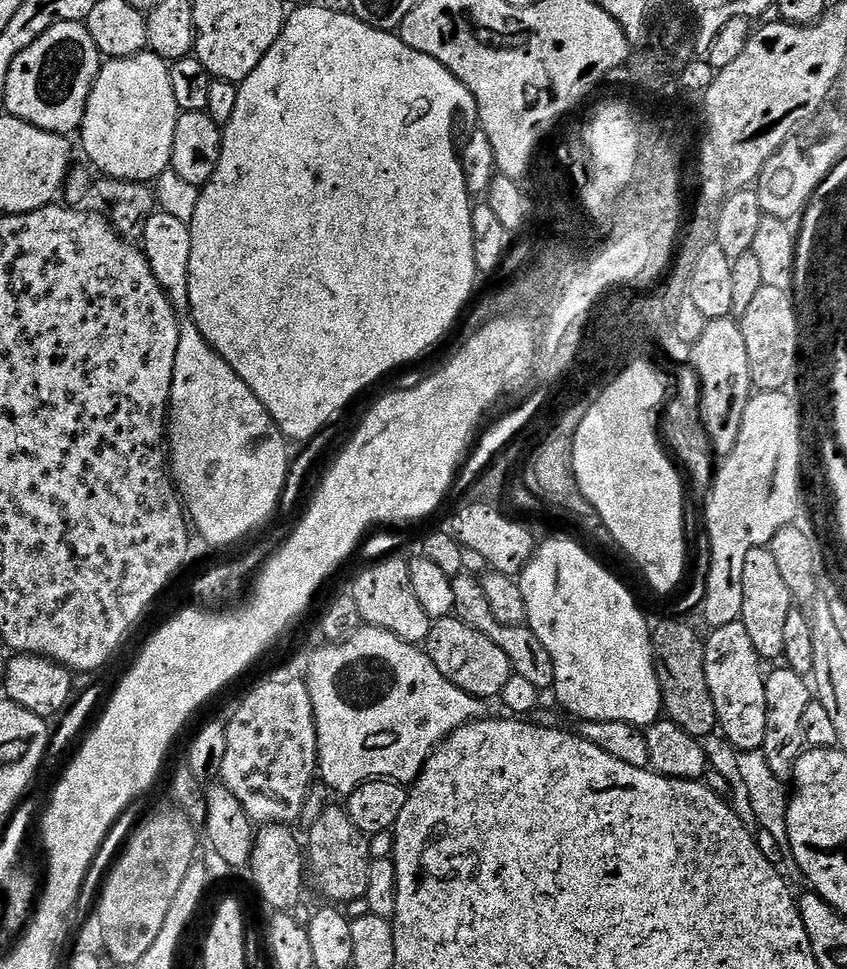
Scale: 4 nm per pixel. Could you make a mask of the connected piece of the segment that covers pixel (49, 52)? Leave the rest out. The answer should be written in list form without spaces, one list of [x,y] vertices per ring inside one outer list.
[[[64,20],[60,24],[50,26],[34,43],[26,46],[18,58],[10,66],[10,74],[6,78],[6,102],[3,107],[7,115],[18,118],[22,122],[30,122],[30,126],[38,126],[40,130],[53,132],[59,136],[79,133],[80,123],[86,110],[86,102],[90,98],[90,90],[100,72],[102,57],[94,46],[94,38],[90,38],[87,27],[74,20]]]

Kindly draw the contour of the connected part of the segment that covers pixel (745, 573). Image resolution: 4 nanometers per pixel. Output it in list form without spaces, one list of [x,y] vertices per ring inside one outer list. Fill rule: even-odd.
[[[771,547],[755,548],[746,554],[746,566],[742,569],[742,614],[740,620],[754,642],[754,650],[761,659],[779,661],[784,654],[782,637],[790,626],[794,601],[790,589],[782,579],[781,572],[774,562]]]

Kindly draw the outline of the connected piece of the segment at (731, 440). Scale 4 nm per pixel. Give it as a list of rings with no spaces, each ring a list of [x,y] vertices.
[[[723,316],[717,320],[709,320],[706,330],[702,330],[702,338],[690,345],[692,352],[691,367],[696,369],[700,379],[700,424],[708,435],[708,443],[717,457],[725,458],[734,450],[738,442],[738,434],[742,425],[742,416],[746,411],[747,403],[754,395],[752,379],[750,378],[750,357],[746,355],[746,341],[742,338],[739,323],[732,316]]]

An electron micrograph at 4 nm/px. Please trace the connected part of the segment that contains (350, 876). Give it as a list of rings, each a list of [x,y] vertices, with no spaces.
[[[340,806],[340,808],[325,807],[324,813],[317,822],[312,828],[307,829],[306,868],[310,873],[311,883],[313,880],[320,887],[321,894],[328,899],[325,901],[335,902],[340,906],[345,906],[344,904],[350,903],[351,900],[363,901],[366,894],[366,878],[370,874],[370,866],[373,861],[368,842],[369,837],[364,836],[362,830],[358,830],[358,826],[354,826],[354,822],[350,822],[350,814],[347,807],[344,806]]]

